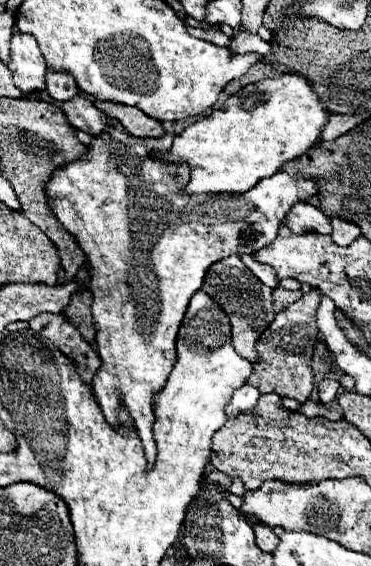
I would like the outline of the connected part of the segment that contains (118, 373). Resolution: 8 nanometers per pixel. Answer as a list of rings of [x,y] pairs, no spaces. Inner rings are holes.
[[[163,123],[163,127],[163,139],[137,139],[129,133],[121,133],[119,129],[109,129],[107,133],[95,137],[89,153],[83,159],[57,169],[51,175],[51,181],[45,185],[49,207],[59,217],[59,223],[69,229],[71,235],[75,235],[81,249],[87,253],[87,263],[91,269],[91,311],[97,331],[97,353],[103,359],[103,367],[93,377],[95,399],[113,429],[121,427],[117,417],[121,405],[133,417],[133,425],[145,449],[147,471],[153,469],[157,459],[157,447],[151,433],[155,423],[153,399],[159,393],[157,389],[165,385],[177,361],[177,331],[193,293],[203,287],[207,269],[229,255],[251,255],[267,247],[277,237],[279,225],[291,205],[307,201],[317,193],[315,181],[289,177],[285,171],[279,171],[259,181],[259,185],[247,193],[209,193],[191,197],[181,191],[191,177],[191,167],[187,163],[151,159],[151,153],[167,153],[175,139],[173,123]]]

